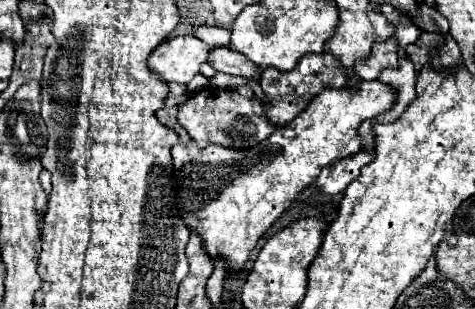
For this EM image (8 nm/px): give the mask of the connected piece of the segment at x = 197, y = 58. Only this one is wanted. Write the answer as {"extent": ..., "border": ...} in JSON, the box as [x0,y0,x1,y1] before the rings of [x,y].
{"extent":[149,35,211,83],"border":[[[195,35],[171,37],[153,51],[149,67],[153,67],[153,71],[157,71],[165,81],[189,83],[207,61],[209,51],[211,47]]]}

